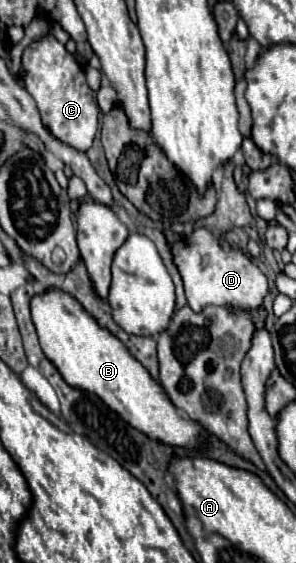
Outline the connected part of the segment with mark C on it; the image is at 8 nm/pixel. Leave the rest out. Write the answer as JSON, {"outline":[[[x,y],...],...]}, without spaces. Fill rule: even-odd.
{"outline":[[[47,34],[33,40],[25,48],[21,62],[23,62],[21,68],[25,72],[25,78],[23,78],[25,90],[37,102],[43,124],[51,130],[55,138],[71,144],[77,150],[83,150],[83,152],[89,150],[97,132],[99,106],[93,96],[93,90],[85,80],[85,70],[77,64],[73,54],[67,52],[57,38]]]}

